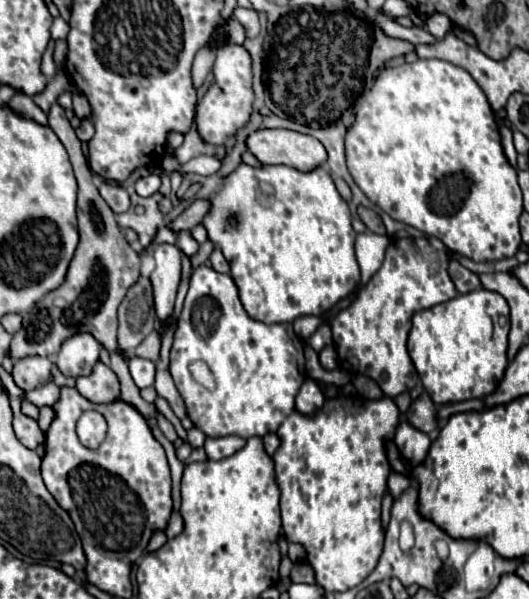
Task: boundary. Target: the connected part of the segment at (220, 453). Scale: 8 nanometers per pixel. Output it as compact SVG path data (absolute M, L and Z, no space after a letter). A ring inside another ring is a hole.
M227 436L227 438L207 438L205 440L205 452L209 460L223 460L237 450L245 446L245 440L239 436Z

